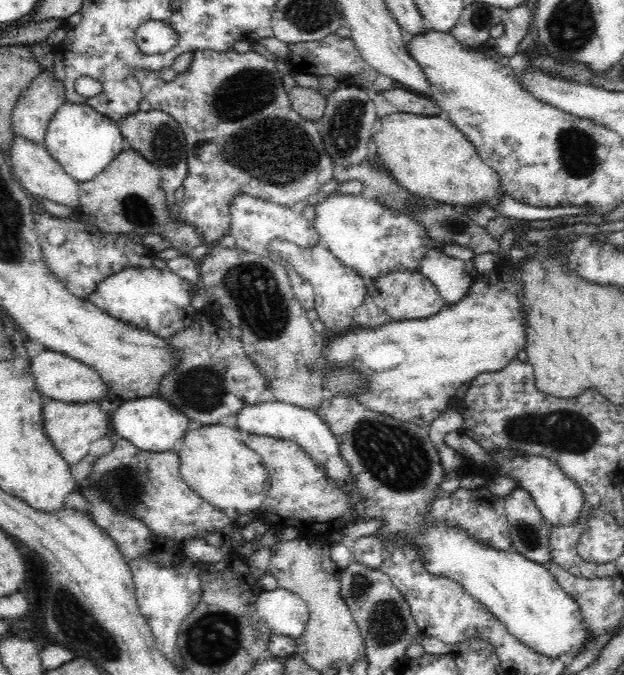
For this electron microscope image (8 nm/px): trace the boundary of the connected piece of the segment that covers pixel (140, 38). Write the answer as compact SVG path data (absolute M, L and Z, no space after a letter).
M146 22L136 29L137 46L144 54L161 55L178 42L176 29L164 22Z

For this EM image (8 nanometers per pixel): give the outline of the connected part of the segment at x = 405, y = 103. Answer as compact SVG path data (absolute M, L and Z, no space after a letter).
M400 87L383 90L380 93L392 106L398 108L398 112L437 117L437 114L441 111L434 105L432 98L426 98Z

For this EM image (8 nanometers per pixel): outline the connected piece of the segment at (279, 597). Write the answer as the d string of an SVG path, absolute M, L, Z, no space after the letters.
M284 588L263 590L255 607L260 618L272 633L291 638L304 634L309 621L309 610L303 598Z

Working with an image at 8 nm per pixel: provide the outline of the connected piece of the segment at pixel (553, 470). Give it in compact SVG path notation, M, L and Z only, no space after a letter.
M500 450L490 454L495 460L496 466L489 467L485 464L474 464L471 459L464 458L463 464L470 465L465 470L458 469L462 476L467 475L485 475L485 476L507 476L518 481L518 487L522 487L532 496L538 510L544 517L544 520L552 526L570 526L580 518L582 506L584 506L584 493L578 487L576 481L569 479L560 467L556 466L549 458L543 456L528 456L527 454L515 454L513 450Z

